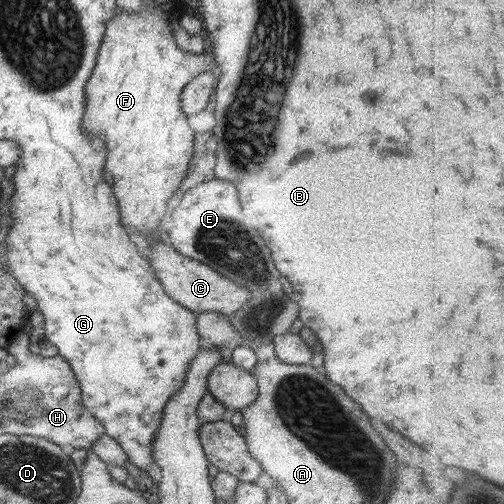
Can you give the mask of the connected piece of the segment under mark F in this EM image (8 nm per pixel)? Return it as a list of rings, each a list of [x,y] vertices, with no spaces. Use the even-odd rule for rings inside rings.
[[[145,6],[141,11],[127,11],[124,9],[117,8],[114,17],[106,23],[106,33],[104,33],[104,40],[102,45],[100,45],[100,50],[98,51],[98,58],[96,61],[96,66],[92,71],[92,76],[87,80],[85,86],[86,95],[86,107],[85,107],[85,116],[83,119],[83,132],[89,137],[98,137],[105,140],[106,149],[107,149],[107,160],[104,164],[105,173],[112,175],[114,179],[114,186],[112,186],[113,194],[117,198],[119,213],[121,216],[121,223],[124,226],[132,226],[138,230],[141,234],[152,237],[154,234],[155,228],[165,227],[167,225],[168,214],[167,214],[167,203],[170,198],[176,195],[182,180],[186,178],[188,166],[190,160],[194,153],[194,135],[192,128],[188,124],[186,114],[182,111],[180,106],[180,94],[184,90],[184,86],[194,80],[196,76],[200,76],[202,72],[206,70],[212,70],[214,66],[215,57],[213,53],[202,53],[199,55],[194,55],[191,52],[186,52],[182,50],[174,41],[174,33],[172,33],[172,27],[170,24],[171,18],[164,13],[162,8],[159,6],[155,8],[149,8]]]

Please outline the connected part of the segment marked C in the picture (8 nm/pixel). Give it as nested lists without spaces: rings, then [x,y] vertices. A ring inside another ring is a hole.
[[[162,241],[159,244],[151,244],[149,247],[150,255],[146,258],[154,268],[158,280],[162,282],[164,292],[172,300],[190,309],[195,314],[210,311],[223,315],[234,315],[254,295],[254,292],[232,282],[226,276],[218,274],[212,270],[212,267],[180,254],[172,246],[167,246]]]

